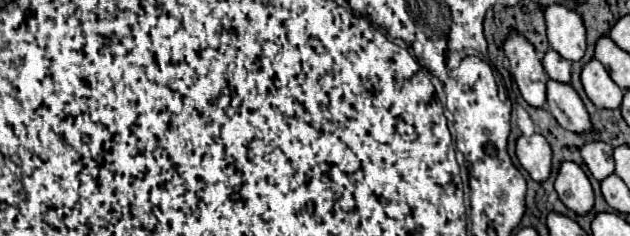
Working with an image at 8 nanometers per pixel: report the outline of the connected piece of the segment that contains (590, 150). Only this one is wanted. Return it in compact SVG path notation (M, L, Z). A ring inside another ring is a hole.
M588 142L580 152L582 160L592 172L592 176L602 182L610 174L614 174L614 156L612 156L612 146L604 142Z

